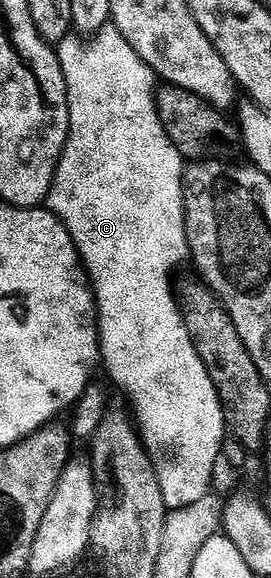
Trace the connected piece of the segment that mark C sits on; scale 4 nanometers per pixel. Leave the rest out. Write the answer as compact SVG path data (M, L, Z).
M114 24L102 26L94 34L87 37L68 36L64 38L62 42L58 43L57 53L67 85L69 136L63 149L63 155L59 158L59 167L55 169L55 179L51 185L51 195L47 197L46 205L52 214L57 215L63 221L63 227L67 229L77 248L79 261L82 262L91 288L95 292L95 305L99 312L101 362L105 370L107 366L112 380L132 398L130 409L133 411L133 418L137 423L137 429L142 437L147 455L155 464L157 480L161 484L161 500L165 500L168 511L177 508L189 508L189 504L197 504L197 500L212 493L211 481L215 478L215 461L218 463L223 453L225 423L221 400L217 396L217 388L213 388L213 380L209 380L209 372L205 372L205 364L201 364L201 356L197 356L197 348L193 348L193 340L189 340L189 332L185 328L183 317L179 311L179 304L175 301L173 293L171 269L181 265L185 260L188 261L189 258L187 229L183 215L185 159L173 144L173 140L169 140L169 136L159 119L159 113L155 107L157 76L144 64L141 56L137 56L137 52L133 52L133 48L125 40L125 36L121 36L121 32Z

